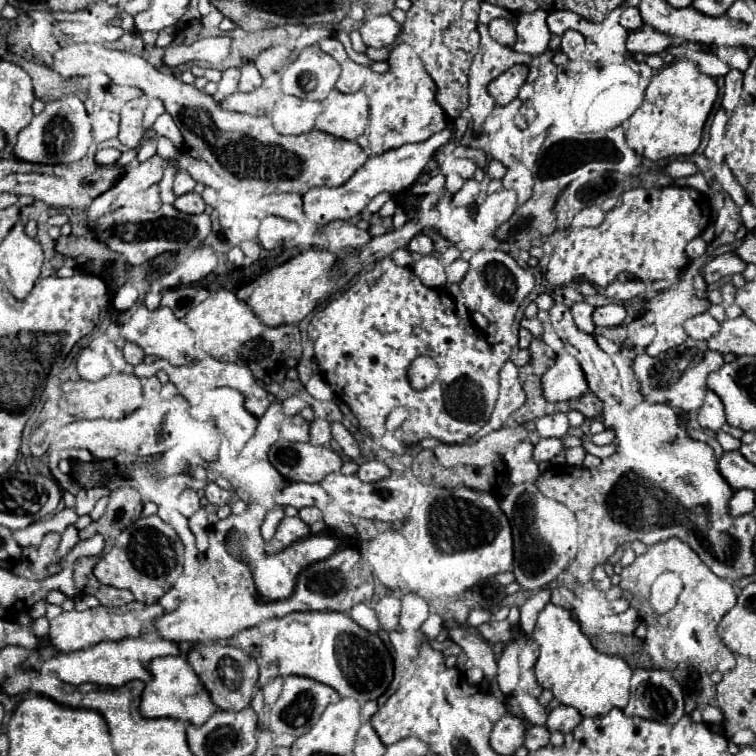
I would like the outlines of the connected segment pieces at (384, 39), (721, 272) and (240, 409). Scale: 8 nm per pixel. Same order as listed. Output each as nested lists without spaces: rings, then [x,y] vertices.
[[[373,16],[373,18],[367,18],[359,32],[361,32],[361,38],[367,46],[371,48],[385,48],[385,46],[391,46],[399,34],[401,26],[391,18],[391,16]]]
[[[721,254],[721,256],[715,256],[703,270],[701,270],[701,276],[705,280],[707,286],[715,284],[717,280],[725,278],[725,276],[733,276],[737,272],[743,272],[745,270],[745,262],[735,256],[735,254]]]
[[[215,388],[209,396],[211,400],[201,400],[199,406],[191,406],[191,416],[213,420],[235,448],[243,448],[257,428],[257,418],[243,406],[243,394],[233,388]]]

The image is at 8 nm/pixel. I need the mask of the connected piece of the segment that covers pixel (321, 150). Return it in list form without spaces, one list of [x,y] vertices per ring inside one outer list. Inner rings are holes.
[[[69,44],[55,52],[53,58],[53,68],[65,78],[105,72],[119,86],[135,86],[143,92],[151,92],[151,96],[161,100],[165,110],[173,116],[183,134],[183,148],[189,156],[203,160],[215,158],[225,170],[239,178],[267,182],[267,192],[305,194],[315,186],[341,186],[369,158],[357,142],[337,140],[321,130],[311,130],[299,136],[283,136],[277,134],[267,116],[227,112],[213,96],[197,90],[193,84],[181,82],[173,74],[159,72],[145,58],[131,52],[111,50],[103,44]]]

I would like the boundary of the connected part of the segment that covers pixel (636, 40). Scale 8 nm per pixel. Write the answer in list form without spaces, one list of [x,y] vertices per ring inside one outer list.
[[[641,28],[629,34],[627,38],[627,52],[635,54],[661,54],[663,50],[671,48],[671,36],[661,36],[661,32],[653,32],[653,28]]]

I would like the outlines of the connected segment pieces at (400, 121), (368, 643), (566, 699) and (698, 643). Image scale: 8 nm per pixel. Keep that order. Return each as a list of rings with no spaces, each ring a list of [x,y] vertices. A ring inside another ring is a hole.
[[[323,38],[319,48],[331,54],[341,64],[341,76],[337,80],[339,92],[357,92],[363,90],[369,96],[369,150],[371,154],[381,154],[391,148],[397,148],[405,142],[421,142],[435,132],[441,132],[447,126],[447,116],[435,100],[435,84],[425,72],[421,58],[409,48],[409,44],[397,44],[389,54],[389,70],[383,74],[373,72],[369,66],[355,64],[347,54],[341,42],[335,38]]]
[[[291,612],[289,616],[283,618],[271,618],[265,620],[259,626],[261,634],[263,634],[263,644],[261,644],[261,654],[259,654],[259,688],[263,688],[269,680],[277,678],[277,676],[305,676],[305,678],[313,678],[321,684],[331,686],[333,690],[337,690],[341,696],[353,696],[355,700],[359,700],[361,704],[369,702],[369,700],[377,700],[389,686],[393,680],[393,666],[395,660],[391,656],[391,652],[387,650],[387,646],[383,644],[383,640],[377,634],[367,632],[365,628],[361,628],[349,614],[345,612]]]
[[[549,602],[539,612],[533,640],[539,644],[537,684],[549,688],[561,704],[577,708],[581,716],[605,716],[611,708],[625,708],[629,702],[629,664],[621,656],[597,652],[569,610]]]
[[[667,538],[655,546],[651,546],[645,554],[637,556],[631,566],[625,566],[621,572],[621,590],[623,598],[629,600],[631,608],[637,608],[641,622],[649,626],[647,632],[647,646],[661,648],[663,656],[671,662],[691,662],[695,666],[705,668],[707,672],[729,672],[735,668],[735,654],[727,648],[727,644],[717,636],[715,628],[719,626],[723,614],[735,606],[737,596],[733,586],[715,576],[707,564],[685,544],[677,538]],[[663,572],[677,572],[683,580],[683,590],[679,594],[677,606],[667,614],[657,614],[649,604],[649,590],[653,580]]]

